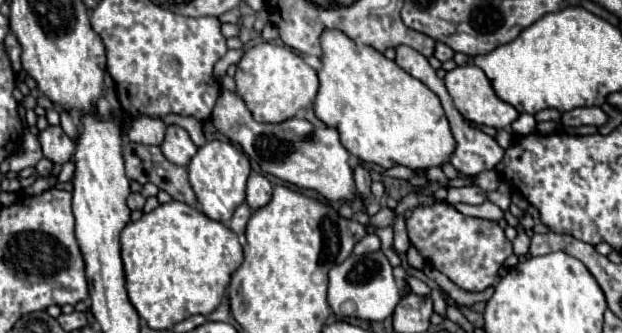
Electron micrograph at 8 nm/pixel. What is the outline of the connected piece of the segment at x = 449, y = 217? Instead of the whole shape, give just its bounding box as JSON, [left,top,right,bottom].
[407,203,513,291]

